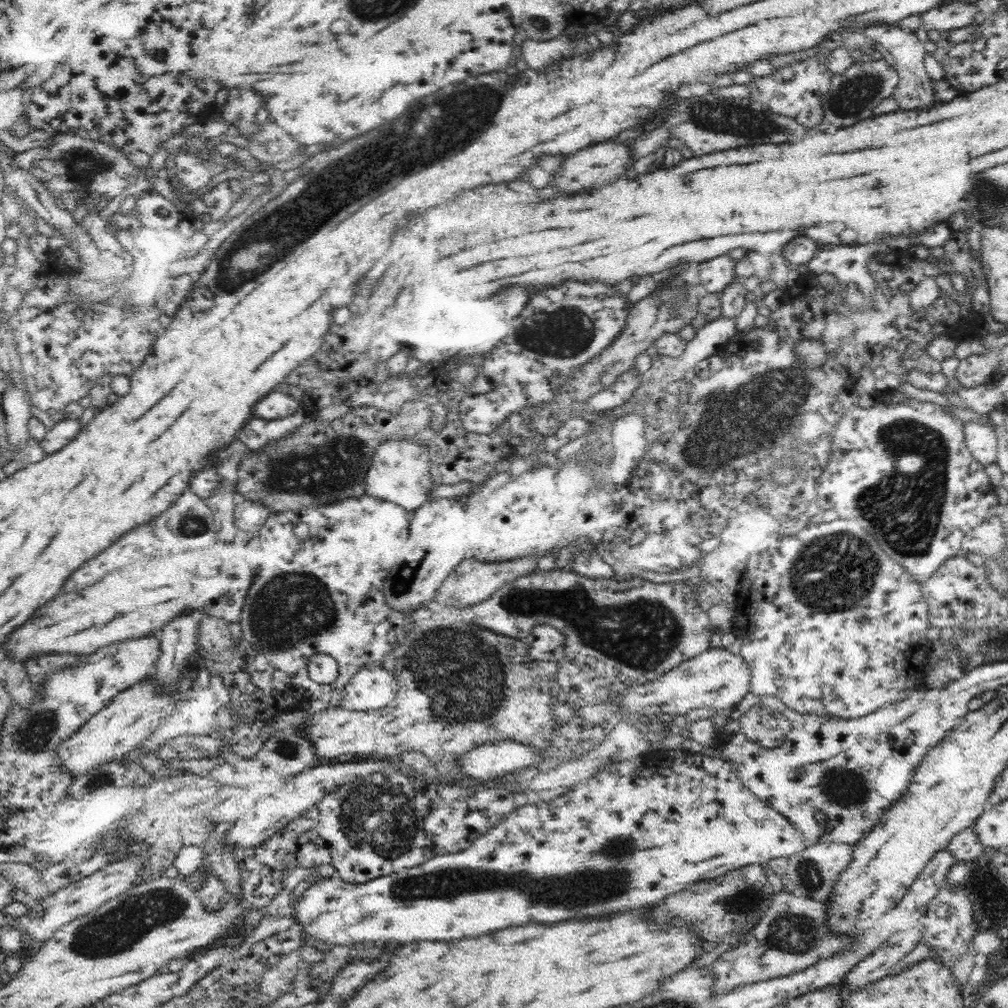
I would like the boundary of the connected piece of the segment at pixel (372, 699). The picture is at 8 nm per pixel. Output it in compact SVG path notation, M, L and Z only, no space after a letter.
M380 665L358 670L342 688L338 704L345 711L379 711L388 706L396 684L394 676Z

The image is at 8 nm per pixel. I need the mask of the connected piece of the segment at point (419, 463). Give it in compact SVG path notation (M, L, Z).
M382 440L370 458L370 466L364 476L364 492L371 497L402 506L408 513L420 509L422 504L437 502L432 496L433 486L442 479L432 474L431 448L410 440Z

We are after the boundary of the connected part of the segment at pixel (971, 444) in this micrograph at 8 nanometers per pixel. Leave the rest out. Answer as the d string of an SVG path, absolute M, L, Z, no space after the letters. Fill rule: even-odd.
M964 422L963 425L965 443L974 460L993 471L998 448L995 430L992 426L976 422Z

